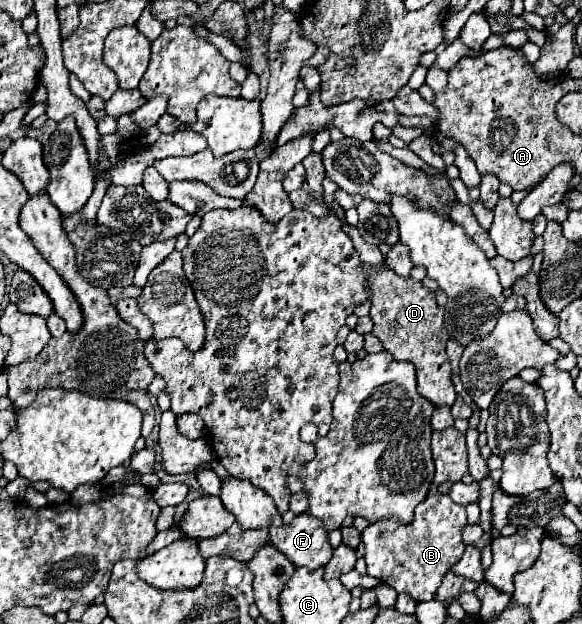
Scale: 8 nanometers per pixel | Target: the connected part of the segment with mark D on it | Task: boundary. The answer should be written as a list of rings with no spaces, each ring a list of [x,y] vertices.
[[[387,265],[383,269],[373,269],[369,275],[369,285],[371,285],[371,313],[369,317],[373,319],[375,327],[373,327],[373,335],[379,337],[379,341],[383,343],[385,351],[389,351],[393,355],[395,361],[409,361],[415,365],[417,369],[417,391],[429,399],[433,405],[453,405],[457,393],[451,381],[451,367],[449,367],[449,359],[445,353],[445,345],[447,345],[447,329],[443,327],[443,309],[437,307],[435,303],[435,291],[423,287],[421,281],[413,281],[411,277],[399,277],[395,275]]]

